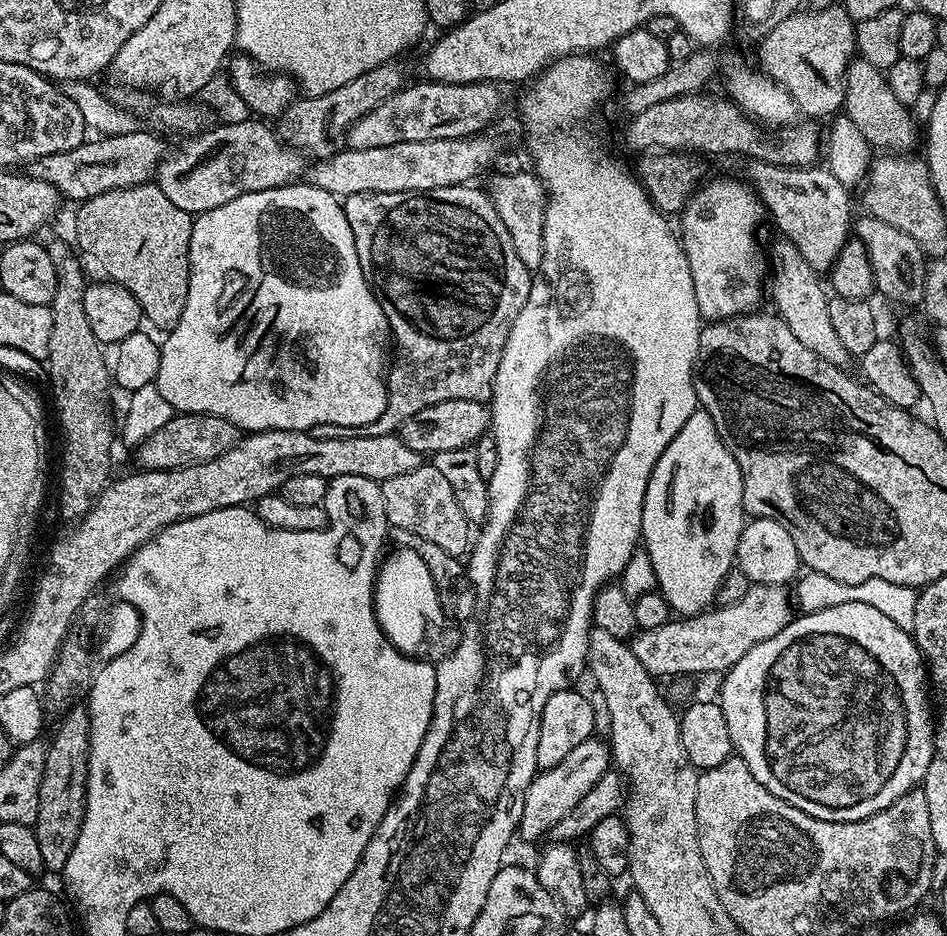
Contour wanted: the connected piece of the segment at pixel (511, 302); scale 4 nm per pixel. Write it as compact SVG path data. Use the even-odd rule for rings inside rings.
M450 186L442 190L430 190L429 192L395 192L394 194L354 194L343 197L346 222L350 222L350 230L354 230L354 246L358 246L358 262L362 262L362 274L366 274L368 283L380 299L382 310L388 319L388 330L394 341L394 359L387 369L388 401L386 410L374 422L366 426L342 426L338 432L341 436L358 438L374 438L378 434L393 435L406 418L418 414L418 410L426 410L426 406L434 406L434 402L450 402L454 398L466 398L467 400L491 401L494 382L498 374L498 362L502 362L502 350L506 346L506 338L514 326L514 318L526 306L526 298L530 294L533 273L522 266L522 258L518 258L518 250L514 250L514 242L510 238L510 230L502 226L502 218L498 218L498 210L494 210L494 202L487 191L476 189L476 186Z

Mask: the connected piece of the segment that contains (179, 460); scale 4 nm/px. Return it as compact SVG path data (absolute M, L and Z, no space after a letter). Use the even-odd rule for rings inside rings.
M181 412L175 414L150 437L134 448L137 469L146 472L158 470L174 470L186 466L198 466L198 462L210 462L214 458L222 458L240 439L240 430L226 418L218 418L218 414L205 412Z

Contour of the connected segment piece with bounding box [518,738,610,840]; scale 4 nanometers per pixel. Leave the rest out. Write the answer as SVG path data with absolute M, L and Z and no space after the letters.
M599 739L582 742L582 746L570 750L570 754L566 754L566 758L558 762L558 766L537 771L526 790L518 829L519 839L536 840L539 836L547 837L552 827L562 822L562 818L566 818L566 814L570 814L570 810L574 810L574 806L578 806L578 802L586 798L588 791L594 787L594 782L598 782L598 778L602 778L602 774L610 770L609 745L605 741L603 744Z

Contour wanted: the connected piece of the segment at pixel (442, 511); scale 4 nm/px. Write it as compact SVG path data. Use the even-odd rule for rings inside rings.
M430 462L421 463L419 468L410 470L410 474L398 474L398 478L383 481L380 489L382 506L386 506L386 518L391 527L410 530L410 534L435 542L446 550L446 554L463 557L469 551L470 525L466 514L462 514L462 509L458 507L450 482L446 482L446 477Z

